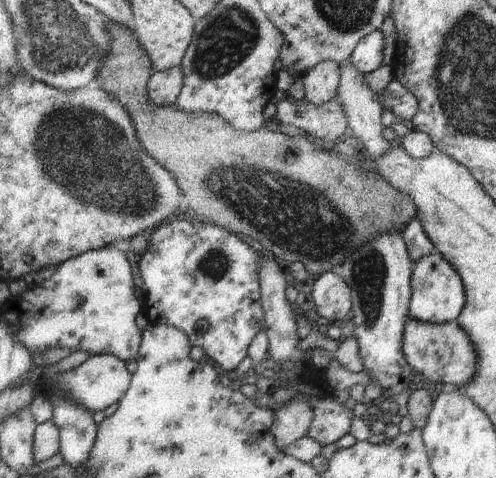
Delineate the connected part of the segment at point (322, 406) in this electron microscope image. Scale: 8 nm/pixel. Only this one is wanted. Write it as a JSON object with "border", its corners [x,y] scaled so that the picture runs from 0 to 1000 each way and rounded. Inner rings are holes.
{"border":[[[659,818],[655,835],[625,831],[625,845],[633,851],[635,872],[621,910],[643,929],[653,933],[659,927],[675,927],[700,906],[708,906],[714,860],[683,843],[667,820]]]}

